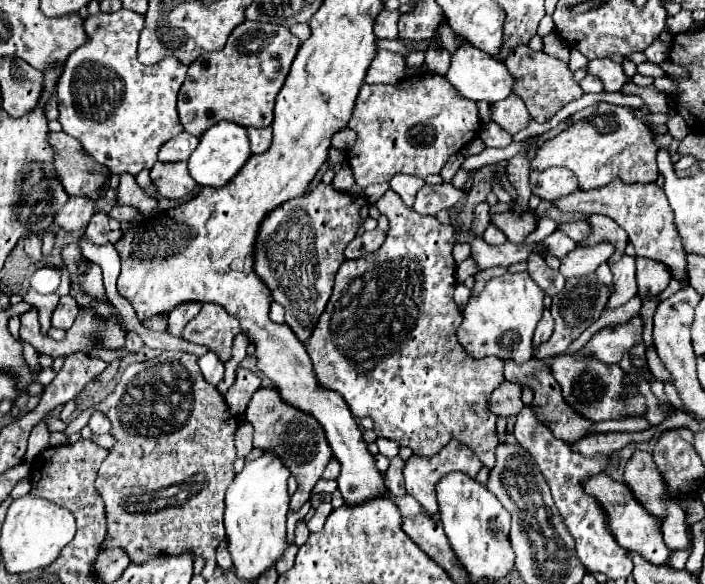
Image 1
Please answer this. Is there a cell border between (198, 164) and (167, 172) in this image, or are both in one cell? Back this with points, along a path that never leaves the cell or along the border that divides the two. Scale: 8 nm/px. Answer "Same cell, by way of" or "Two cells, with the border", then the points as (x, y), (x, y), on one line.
Two cells, with the border (188, 162), (189, 173), (191, 174), (191, 177), (193, 177), (193, 179), (196, 181), (196, 184), (198, 186)

